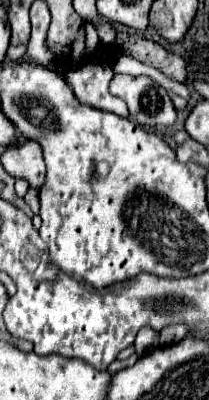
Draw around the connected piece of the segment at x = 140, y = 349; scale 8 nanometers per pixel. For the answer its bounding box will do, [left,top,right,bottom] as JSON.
[134,328,158,356]

